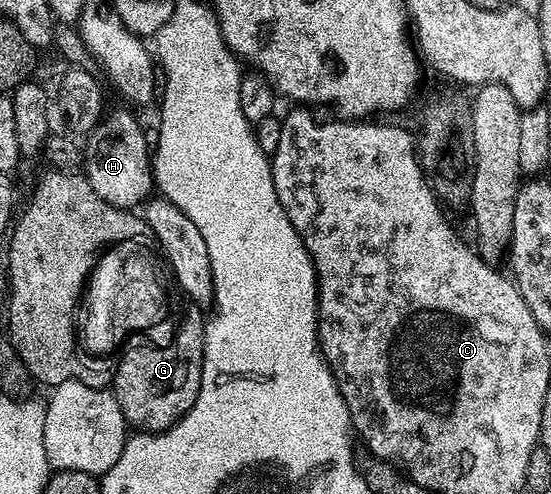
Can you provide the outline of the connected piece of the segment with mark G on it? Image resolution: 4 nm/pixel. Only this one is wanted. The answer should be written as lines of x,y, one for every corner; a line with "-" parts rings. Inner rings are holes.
194,304
188,307
179,322
179,331
172,336
168,346
128,345
118,355
119,367
115,370
115,378
113,374
113,393
121,404
121,412
128,427
136,431
168,430
173,423
185,416
185,412
189,412
189,408
193,408
197,400
203,367
205,314

